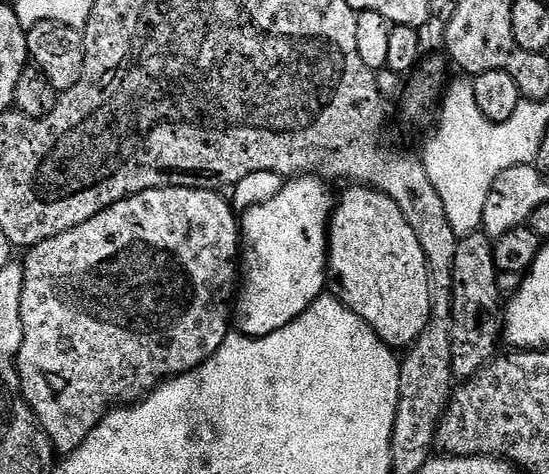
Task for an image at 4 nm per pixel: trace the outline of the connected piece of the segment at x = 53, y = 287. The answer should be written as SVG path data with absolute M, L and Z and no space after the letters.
M156 188L140 192L138 196L129 196L118 204L112 204L107 211L83 222L70 232L38 244L28 253L28 263L33 263L37 272L33 270L28 273L28 284L22 302L25 344L19 355L21 385L25 391L25 401L33 407L34 414L52 436L53 447L58 453L68 454L76 450L110 410L136 404L165 381L182 376L184 372L192 372L204 360L210 360L231 335L235 293L239 288L239 249L243 244L243 232L232 203L221 196L224 195L220 191L208 188Z

